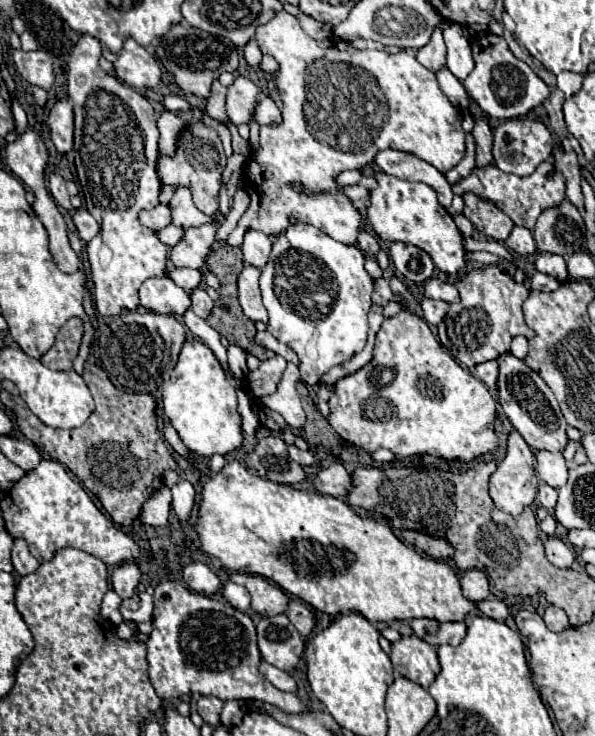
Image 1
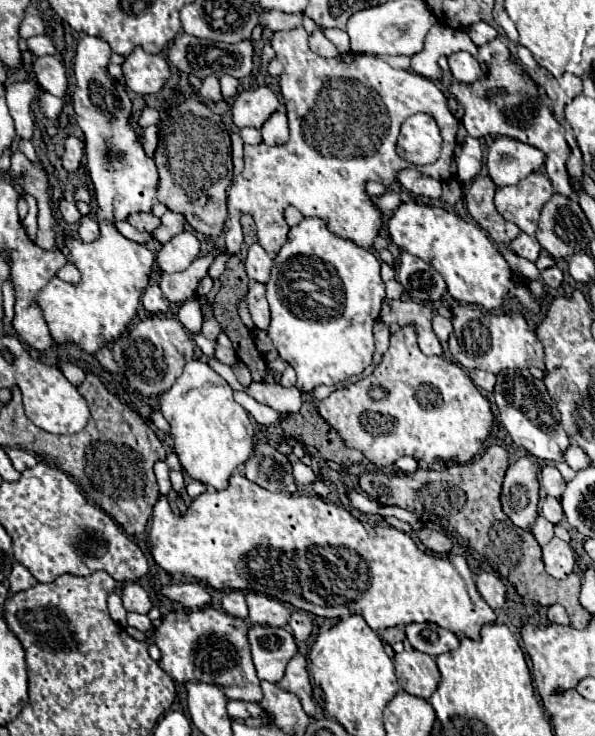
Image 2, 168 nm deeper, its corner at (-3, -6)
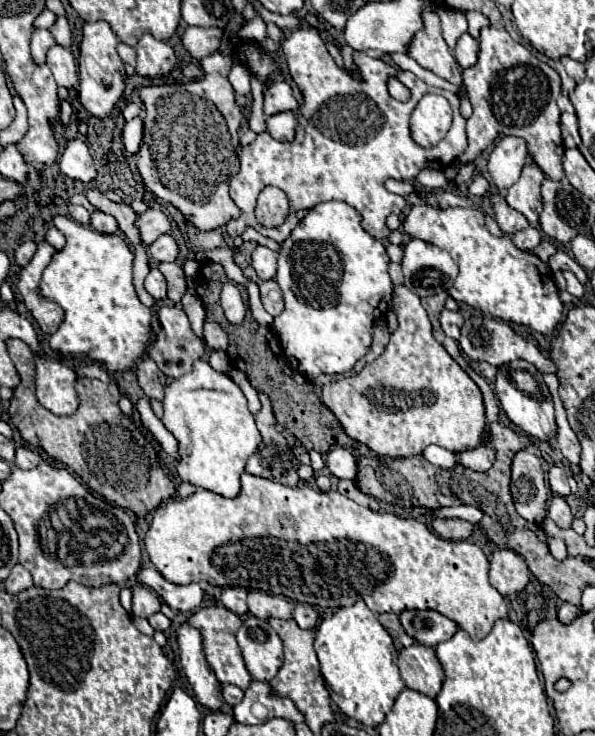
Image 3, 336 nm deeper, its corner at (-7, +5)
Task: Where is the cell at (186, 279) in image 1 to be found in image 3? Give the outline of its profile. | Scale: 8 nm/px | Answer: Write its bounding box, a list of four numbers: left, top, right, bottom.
[159,262,187,304]

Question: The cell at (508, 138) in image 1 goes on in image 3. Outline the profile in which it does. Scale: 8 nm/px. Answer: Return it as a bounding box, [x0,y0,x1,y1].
[489,136,527,190]

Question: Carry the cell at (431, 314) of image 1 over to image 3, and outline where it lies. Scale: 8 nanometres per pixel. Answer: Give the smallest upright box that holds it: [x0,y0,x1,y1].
[439,308,463,340]

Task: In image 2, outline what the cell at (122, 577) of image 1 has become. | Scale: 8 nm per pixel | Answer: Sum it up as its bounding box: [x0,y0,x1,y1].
[121,581,151,613]

